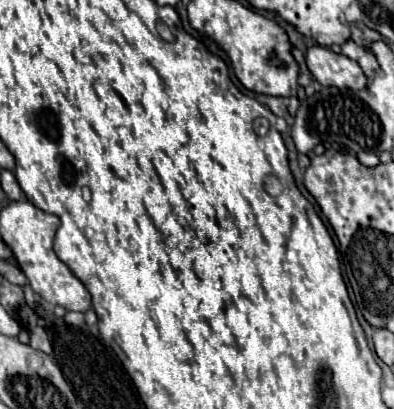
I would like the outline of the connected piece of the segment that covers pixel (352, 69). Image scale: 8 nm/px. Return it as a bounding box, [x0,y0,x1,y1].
[306,46,368,90]

